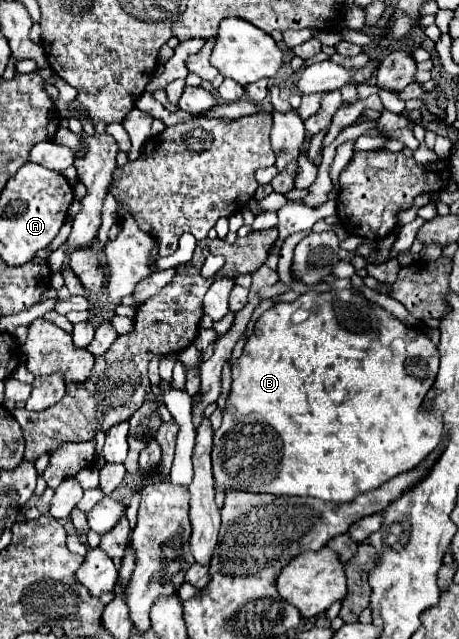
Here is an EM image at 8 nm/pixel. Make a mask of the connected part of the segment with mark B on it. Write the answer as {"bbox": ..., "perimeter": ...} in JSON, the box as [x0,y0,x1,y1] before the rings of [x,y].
{"bbox":[212,290,442,502],"perimeter":[[[332,290],[332,292],[310,292],[294,302],[280,302],[266,310],[256,322],[254,334],[246,340],[242,356],[232,366],[232,388],[224,406],[222,426],[214,432],[212,446],[212,472],[216,492],[256,492],[274,496],[312,496],[328,502],[352,502],[362,494],[368,494],[380,484],[396,478],[402,472],[416,468],[442,438],[440,420],[420,412],[420,404],[426,392],[432,388],[438,374],[438,348],[420,330],[404,326],[384,308],[364,300],[354,290]]]}

